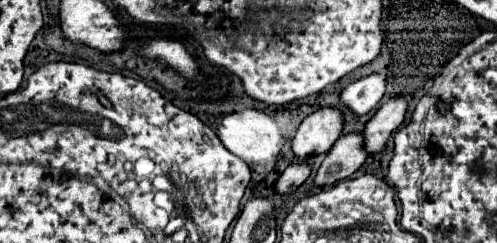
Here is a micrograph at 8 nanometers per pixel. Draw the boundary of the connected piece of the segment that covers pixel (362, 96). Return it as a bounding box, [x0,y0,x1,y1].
[340,74,386,116]

